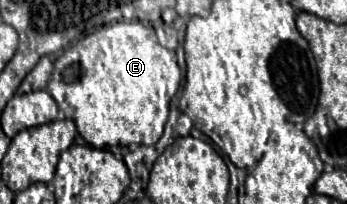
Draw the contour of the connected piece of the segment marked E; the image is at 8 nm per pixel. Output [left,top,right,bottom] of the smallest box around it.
[48,22,182,146]

